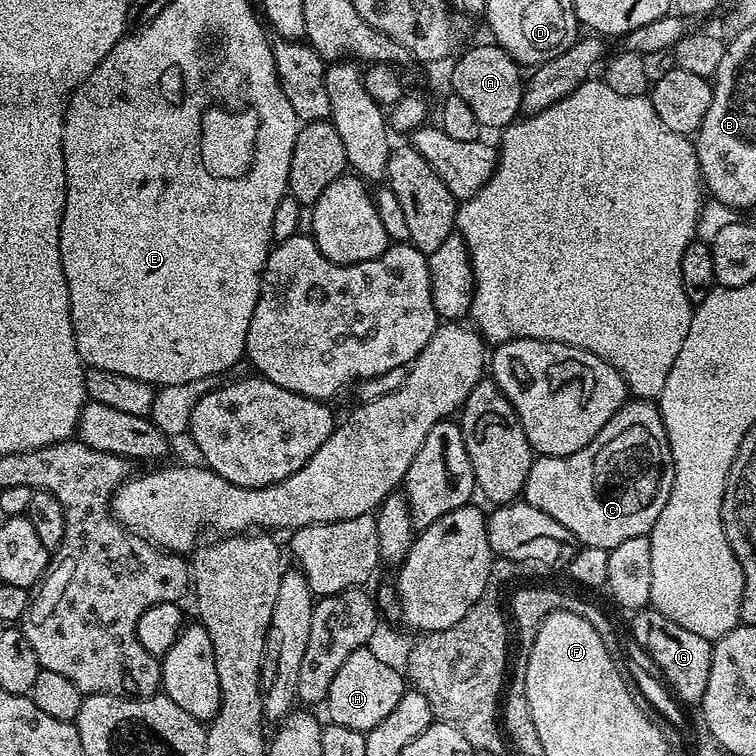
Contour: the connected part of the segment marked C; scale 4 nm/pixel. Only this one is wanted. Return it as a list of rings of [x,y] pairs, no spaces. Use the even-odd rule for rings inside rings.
[[[632,398],[582,450],[569,456],[537,455],[530,466],[522,500],[542,510],[542,514],[550,514],[556,522],[562,522],[570,530],[573,541],[583,547],[610,549],[630,538],[651,533],[658,514],[662,514],[662,506],[666,506],[666,498],[670,498],[675,477],[674,458],[659,407],[653,401]]]

